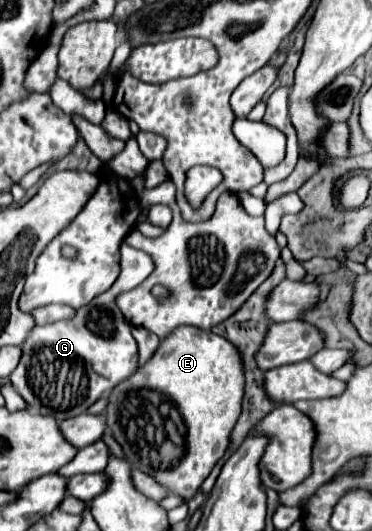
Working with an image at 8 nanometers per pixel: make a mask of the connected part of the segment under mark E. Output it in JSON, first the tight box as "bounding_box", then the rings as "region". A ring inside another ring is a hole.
{"bounding_box":[105,327,243,499],"region":[[[179,327],[161,341],[145,367],[111,391],[105,417],[133,469],[151,473],[171,493],[191,499],[229,447],[229,435],[241,415],[243,387],[243,357],[231,341],[213,331]],[[169,399],[183,421],[183,437],[173,447],[169,447],[167,427]]]}

